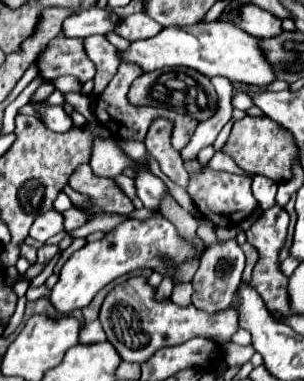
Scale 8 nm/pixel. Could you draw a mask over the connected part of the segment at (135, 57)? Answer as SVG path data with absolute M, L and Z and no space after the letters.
M224 21L196 23L190 27L170 27L150 39L132 41L126 51L120 51L120 55L124 63L138 63L144 73L164 67L190 67L206 77L220 75L230 81L248 85L266 87L276 81L276 73L260 47L260 39L248 35L240 27L234 27L234 23Z

